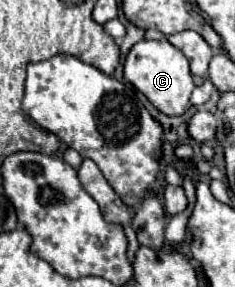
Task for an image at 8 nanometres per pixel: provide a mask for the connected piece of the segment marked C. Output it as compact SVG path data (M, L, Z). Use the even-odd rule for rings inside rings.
M144 39L136 43L136 47L132 47L132 51L126 57L124 79L130 81L140 93L144 93L148 101L164 115L170 115L170 117L182 115L190 107L190 95L192 95L194 83L192 83L192 73L188 69L188 59L166 39L162 41Z

